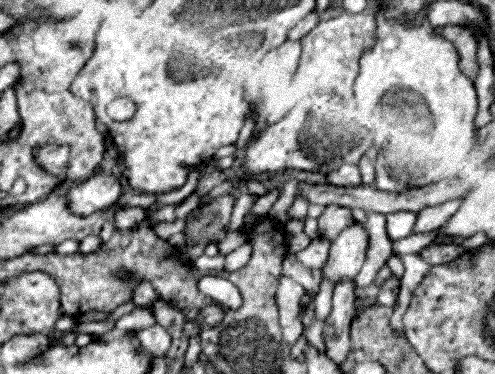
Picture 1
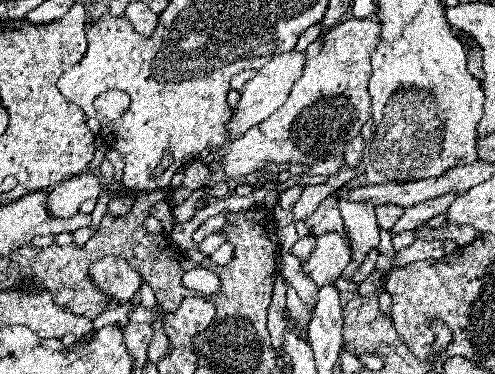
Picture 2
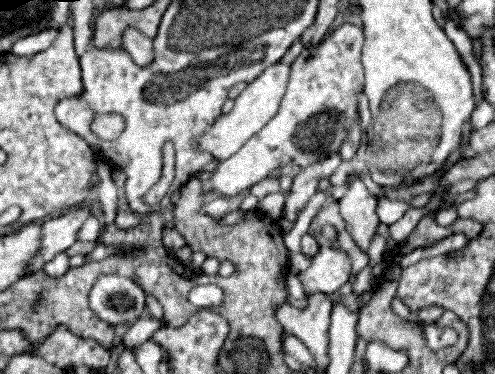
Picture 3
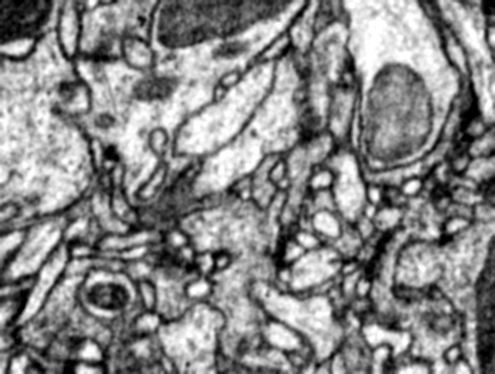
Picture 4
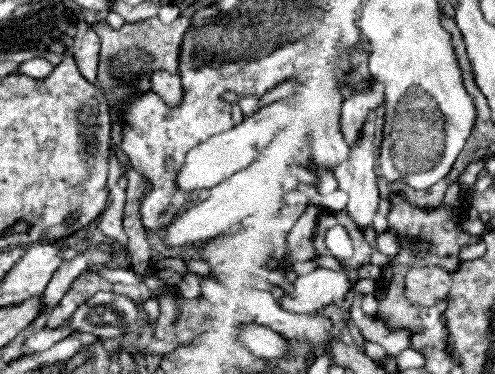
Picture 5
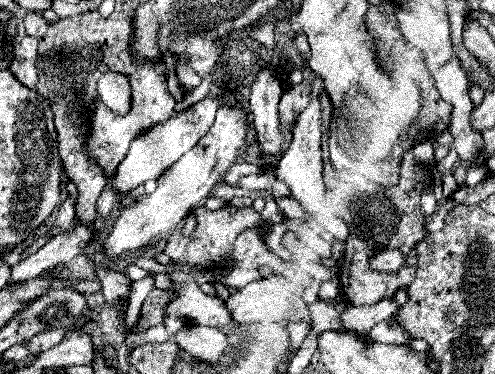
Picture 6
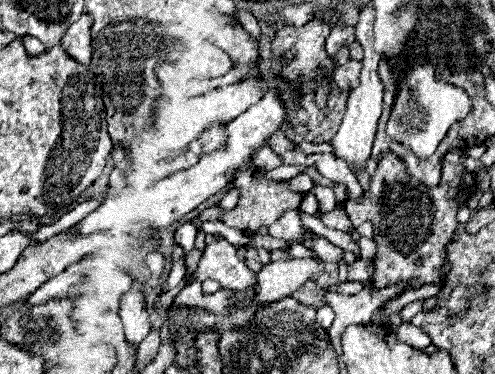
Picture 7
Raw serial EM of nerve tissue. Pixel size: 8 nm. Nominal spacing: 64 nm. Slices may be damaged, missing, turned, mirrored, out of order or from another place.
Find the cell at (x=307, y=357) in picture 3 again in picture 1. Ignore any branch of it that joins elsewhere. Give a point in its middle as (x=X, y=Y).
(x=321, y=371)

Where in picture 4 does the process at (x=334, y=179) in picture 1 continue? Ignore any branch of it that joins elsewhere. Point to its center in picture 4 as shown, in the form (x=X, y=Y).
(x=300, y=164)

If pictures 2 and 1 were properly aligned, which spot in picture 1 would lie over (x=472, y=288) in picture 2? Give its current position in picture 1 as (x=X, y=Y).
(x=483, y=293)

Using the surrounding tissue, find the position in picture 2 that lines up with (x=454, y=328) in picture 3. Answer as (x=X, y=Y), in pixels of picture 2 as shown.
(x=442, y=331)

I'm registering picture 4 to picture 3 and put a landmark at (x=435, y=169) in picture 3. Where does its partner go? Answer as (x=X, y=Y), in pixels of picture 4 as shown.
(x=428, y=155)

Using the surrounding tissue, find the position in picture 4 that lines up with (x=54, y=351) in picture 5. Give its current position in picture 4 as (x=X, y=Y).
(x=52, y=333)

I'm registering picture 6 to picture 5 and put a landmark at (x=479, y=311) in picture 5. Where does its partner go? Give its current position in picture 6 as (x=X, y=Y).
(x=442, y=285)

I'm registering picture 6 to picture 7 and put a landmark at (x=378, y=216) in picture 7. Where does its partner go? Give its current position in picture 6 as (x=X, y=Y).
(x=341, y=216)

